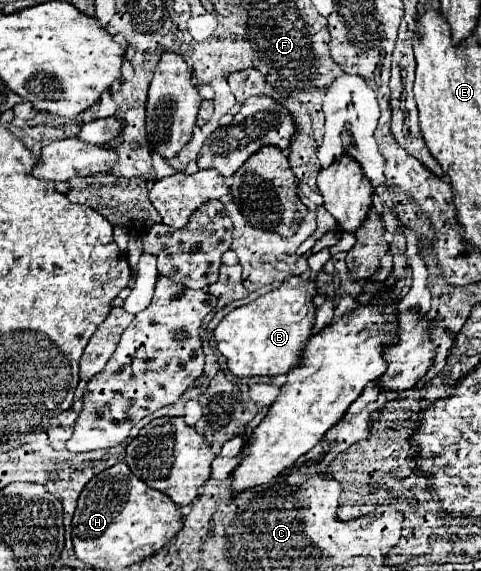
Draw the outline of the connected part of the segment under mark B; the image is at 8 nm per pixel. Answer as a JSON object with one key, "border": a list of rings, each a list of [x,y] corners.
{"border":[[[300,277],[286,279],[278,289],[258,297],[256,301],[232,309],[214,329],[214,339],[218,351],[226,357],[228,369],[236,377],[254,377],[254,375],[280,375],[288,373],[292,367],[298,365],[298,351],[304,347],[304,341],[310,337],[310,329],[314,325],[314,303],[312,297],[316,295],[316,283],[304,281]]]}

